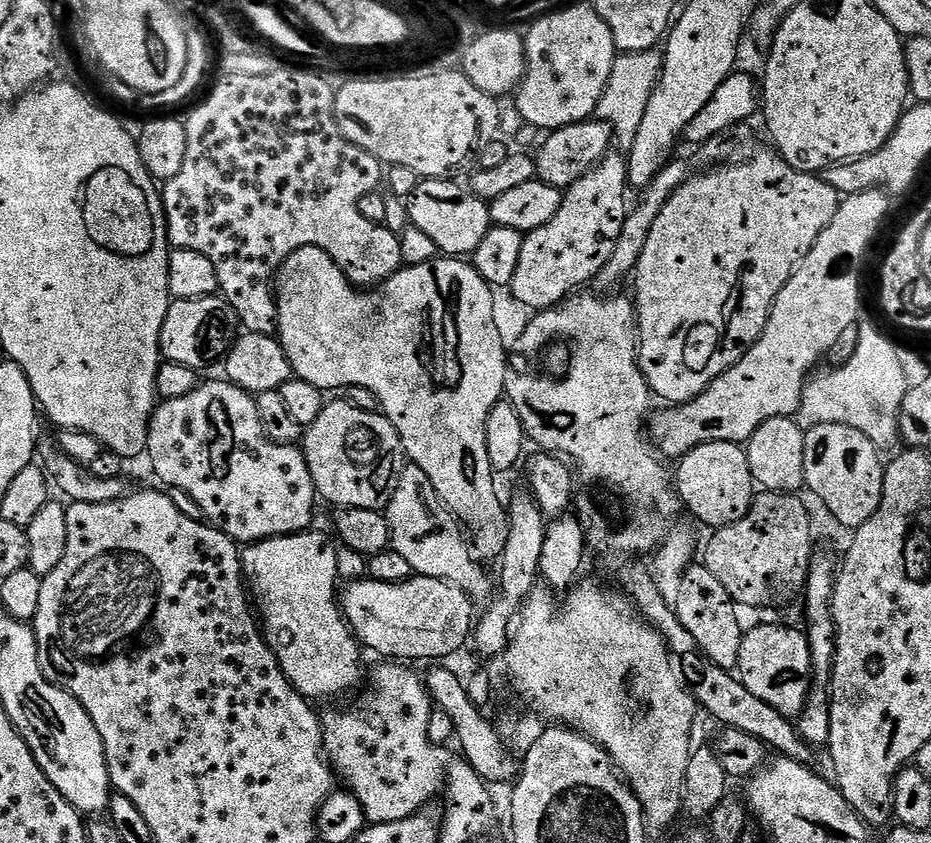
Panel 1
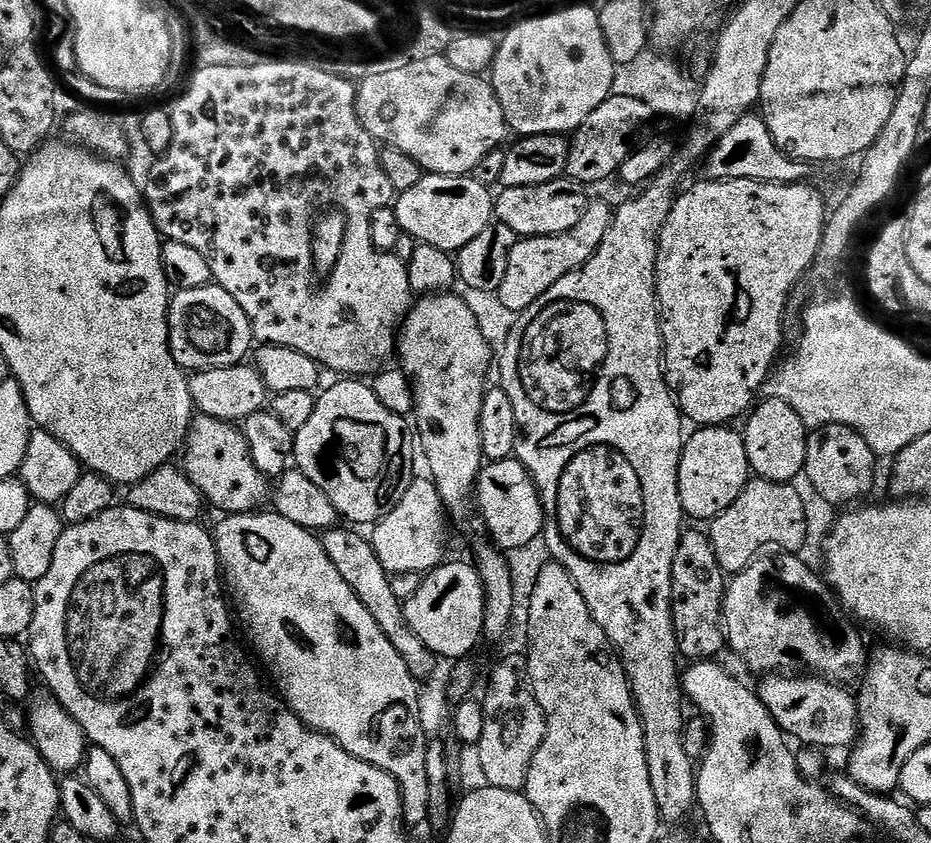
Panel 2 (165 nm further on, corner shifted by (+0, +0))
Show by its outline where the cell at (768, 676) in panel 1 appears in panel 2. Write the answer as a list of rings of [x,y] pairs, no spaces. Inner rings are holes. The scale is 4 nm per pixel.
[[[768,674],[761,680],[764,681],[758,687],[759,698],[785,737],[819,750],[855,745],[860,731],[858,704],[853,693],[851,696],[846,689],[839,688],[839,683],[811,674]]]

